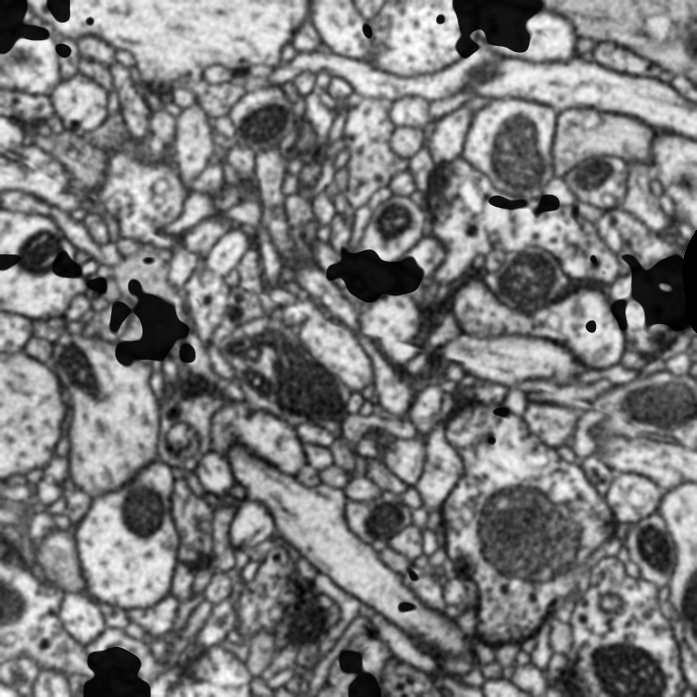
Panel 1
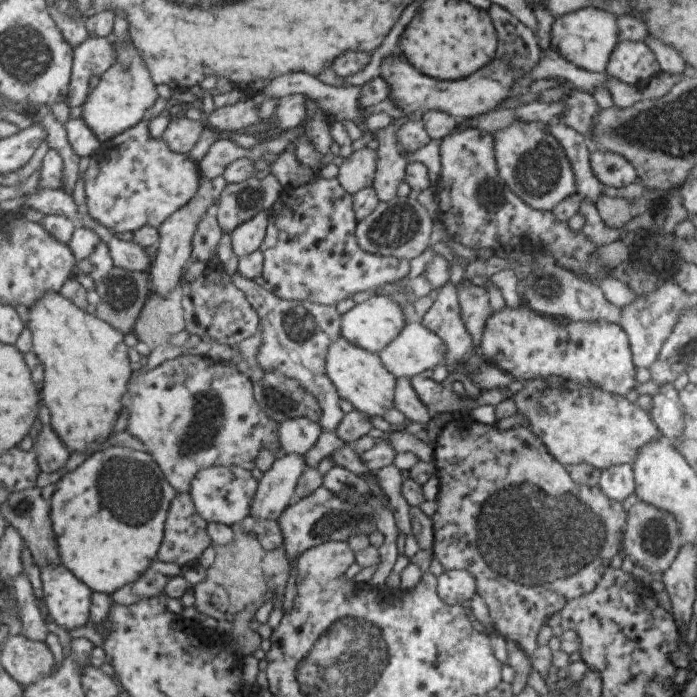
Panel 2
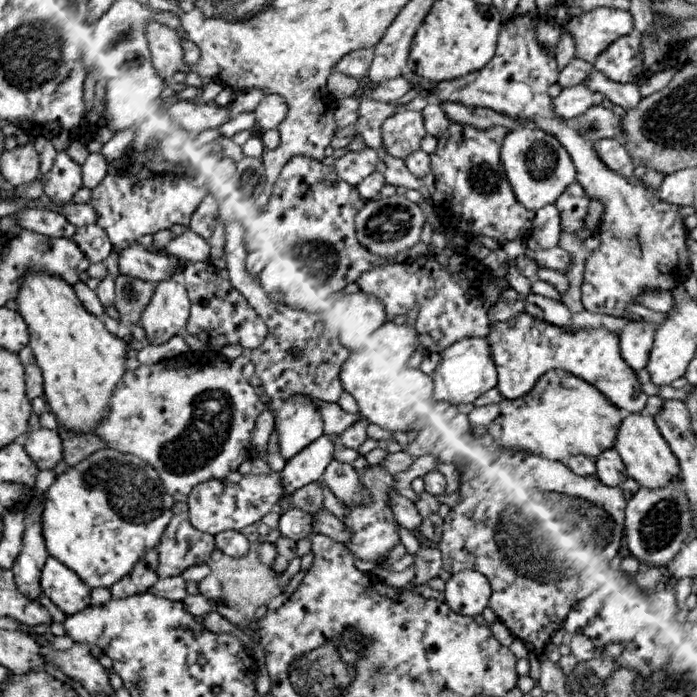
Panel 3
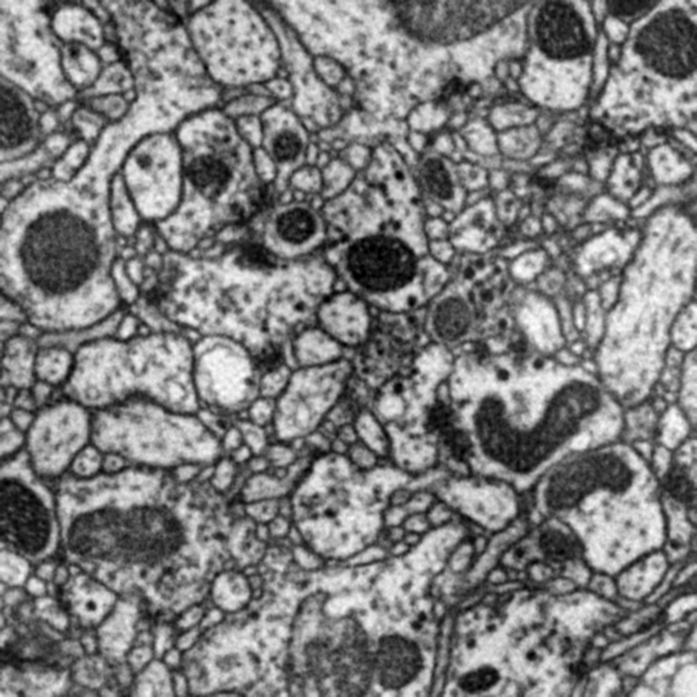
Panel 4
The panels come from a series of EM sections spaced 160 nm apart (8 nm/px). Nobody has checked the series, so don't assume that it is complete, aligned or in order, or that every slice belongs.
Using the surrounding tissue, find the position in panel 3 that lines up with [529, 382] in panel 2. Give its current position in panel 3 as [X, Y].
[524, 377]

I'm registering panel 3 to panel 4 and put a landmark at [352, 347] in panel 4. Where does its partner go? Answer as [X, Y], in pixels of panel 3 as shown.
[352, 349]

